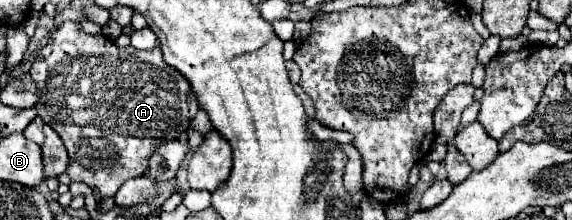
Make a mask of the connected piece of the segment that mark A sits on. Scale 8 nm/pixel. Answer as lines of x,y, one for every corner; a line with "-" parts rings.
66,22
52,32
50,42
32,62
30,76
38,86
38,114
52,126
52,130
56,130
68,150
70,164
66,174
70,180
98,188
102,198
114,196
128,178
142,176
154,148
176,140
186,132
190,120
198,112
198,100
190,82
176,72
176,68
164,64
158,46
152,50
136,50
134,46
118,48
114,40
104,34
82,32
76,22

